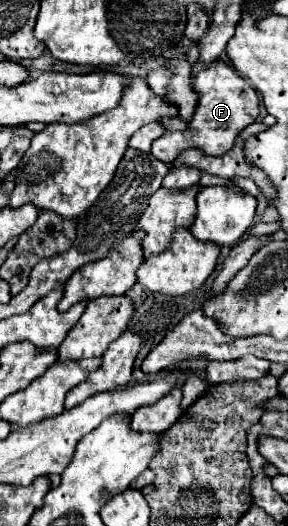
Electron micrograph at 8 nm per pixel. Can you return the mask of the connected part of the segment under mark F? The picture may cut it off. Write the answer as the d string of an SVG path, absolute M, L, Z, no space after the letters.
M221 60L213 62L205 72L197 74L193 90L197 92L199 102L197 102L191 126L183 132L169 132L169 134L165 134L153 142L153 148L151 148L153 156L165 164L171 164L187 148L203 150L209 156L223 156L225 152L229 152L233 148L239 132L245 126L253 124L259 116L257 92L251 88L251 84L245 78L235 74Z

